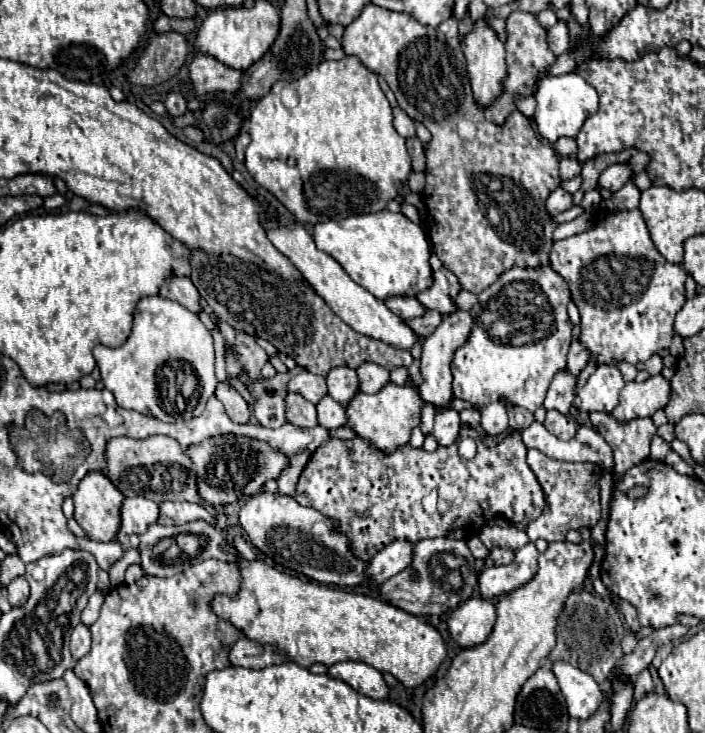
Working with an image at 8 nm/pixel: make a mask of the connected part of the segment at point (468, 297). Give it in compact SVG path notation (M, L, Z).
M460 291L458 297L454 297L454 305L458 305L462 311L470 311L470 307L478 301L478 297L470 291Z

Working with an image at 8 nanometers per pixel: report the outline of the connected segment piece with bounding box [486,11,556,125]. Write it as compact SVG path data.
M514 11L510 13L510 17L506 19L506 27L508 27L508 41L506 41L506 65L508 65L508 75L504 79L504 93L494 101L492 107L486 109L486 119L492 123L502 125L504 119L510 115L510 111L516 107L514 101L518 95L528 95L534 93L538 79L536 75L546 71L552 63L554 63L554 55L548 49L546 43L546 29L540 27L540 23L536 21L536 15L532 13L522 13L522 11Z

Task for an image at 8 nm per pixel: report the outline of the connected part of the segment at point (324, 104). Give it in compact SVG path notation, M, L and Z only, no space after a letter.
M358 57L322 61L300 79L274 83L252 109L248 133L252 137L244 161L248 173L300 223L320 223L382 211L386 209L386 203L396 197L412 171L406 141L392 127L392 107L384 97L376 75L368 71Z

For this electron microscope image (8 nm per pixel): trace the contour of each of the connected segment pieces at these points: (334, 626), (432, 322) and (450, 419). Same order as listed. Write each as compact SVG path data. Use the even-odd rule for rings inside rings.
M224 545L224 549L236 555L236 563L242 571L242 587L234 599L216 595L212 601L214 613L236 625L248 639L274 643L290 661L302 667L310 667L312 663L330 667L346 659L362 661L380 673L394 675L404 687L418 687L430 679L446 659L446 643L434 625L378 597L330 589L316 581L300 581L258 559L240 559L232 545Z
M426 309L426 313L422 317L414 317L414 321L406 321L410 325L410 329L414 329L414 333L432 333L442 321L440 313L434 313L430 309Z
M446 409L446 411L436 415L436 423L434 423L432 433L434 433L438 445L452 445L458 439L458 431L460 431L460 415L458 415L458 411Z

